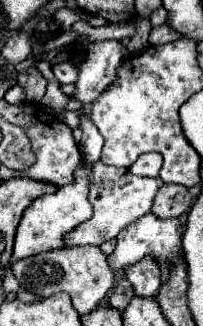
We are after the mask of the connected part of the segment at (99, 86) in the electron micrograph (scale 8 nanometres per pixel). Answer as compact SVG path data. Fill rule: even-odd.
M119 41L93 43L87 49L87 59L79 67L77 99L83 103L95 101L115 79L125 59L125 47Z

